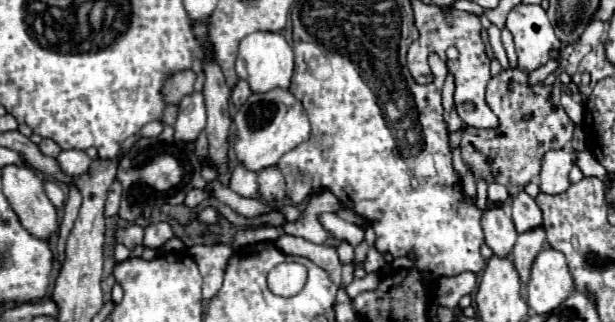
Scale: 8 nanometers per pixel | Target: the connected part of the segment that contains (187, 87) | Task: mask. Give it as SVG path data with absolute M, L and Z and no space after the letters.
M188 69L188 71L180 71L176 75L172 75L164 87L164 95L166 95L166 103L180 103L184 95L190 95L190 91L194 91L194 79L196 75Z

